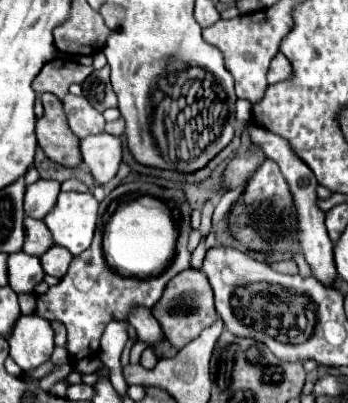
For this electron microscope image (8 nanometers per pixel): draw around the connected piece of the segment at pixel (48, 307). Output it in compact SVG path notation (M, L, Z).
M179 193L173 195L177 203L177 213L181 215L181 239L177 241L177 255L165 271L165 275L157 275L157 279L121 279L121 275L113 275L103 257L101 247L101 231L97 233L89 251L83 251L73 259L67 275L59 281L59 285L49 287L45 295L37 295L35 299L35 315L47 321L61 321L67 327L67 351L73 359L83 359L99 353L99 341L105 331L105 325L117 319L127 319L129 311L137 307L153 307L161 297L167 281L173 279L183 269L191 267L191 251L187 249L189 233L191 233L191 209L183 201Z

